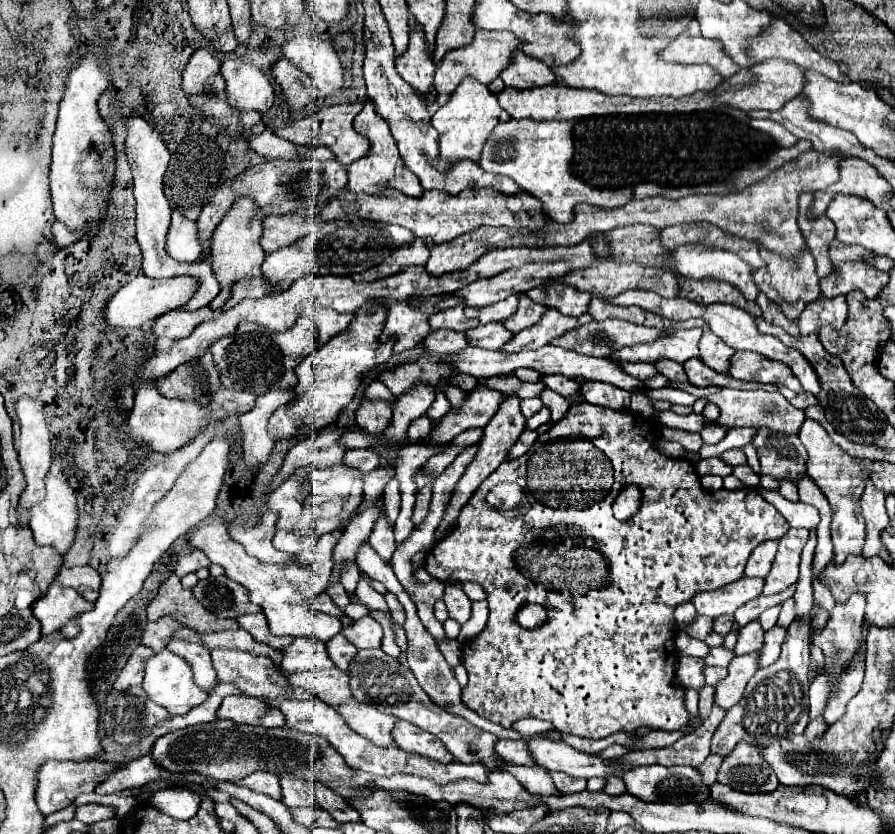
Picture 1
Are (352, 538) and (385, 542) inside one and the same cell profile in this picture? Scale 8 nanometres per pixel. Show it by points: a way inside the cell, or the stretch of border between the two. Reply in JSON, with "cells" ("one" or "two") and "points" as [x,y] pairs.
{"cells":"two","points":[[367,543],[370,534],[374,529],[374,524],[376,523],[376,520],[379,516],[379,509],[371,505]]}

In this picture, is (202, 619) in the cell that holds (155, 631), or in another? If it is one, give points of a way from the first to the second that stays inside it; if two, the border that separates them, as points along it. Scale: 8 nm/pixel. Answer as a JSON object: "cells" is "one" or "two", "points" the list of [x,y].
{"cells":"two","points":[[149,621],[156,621],[164,616],[171,616],[174,620],[182,623],[183,627]]}

